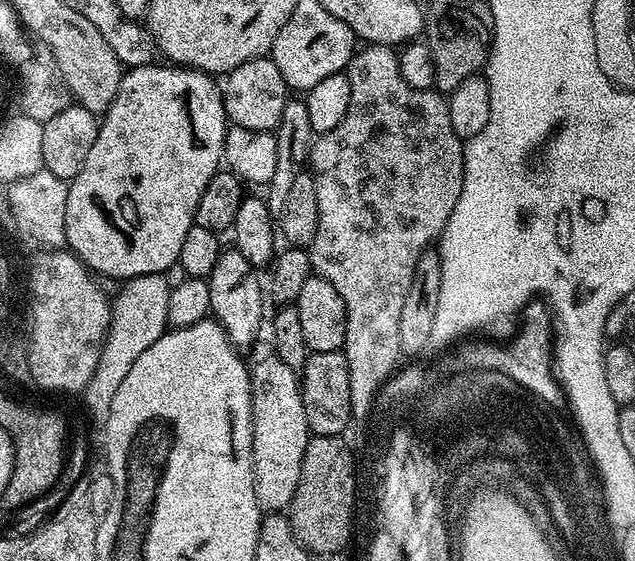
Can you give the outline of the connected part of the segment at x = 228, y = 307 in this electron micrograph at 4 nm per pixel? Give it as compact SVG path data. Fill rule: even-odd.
M235 248L222 249L215 268L208 274L210 311L212 317L224 328L234 347L252 347L262 337L261 317L265 314L265 302L261 299L261 282L256 278L253 265Z

